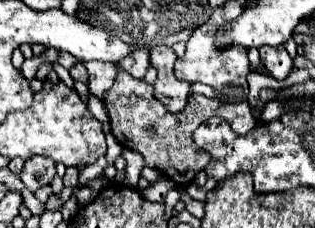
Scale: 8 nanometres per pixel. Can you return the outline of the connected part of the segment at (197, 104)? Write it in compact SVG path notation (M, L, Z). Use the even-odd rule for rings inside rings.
M117 68L117 78L111 90L105 94L105 106L111 118L111 132L117 138L117 142L123 148L131 148L143 154L145 164L151 168L157 168L165 176L169 176L175 184L187 186L192 183L205 166L209 164L209 154L195 146L193 132L197 126L201 126L211 116L225 118L235 134L247 134L255 126L255 118L251 114L251 106L247 102L239 104L223 104L219 100L205 98L201 94L193 94L187 108L171 114L159 100L153 98L153 86L145 80L131 78L127 70ZM147 126L153 126L155 132L149 134Z

